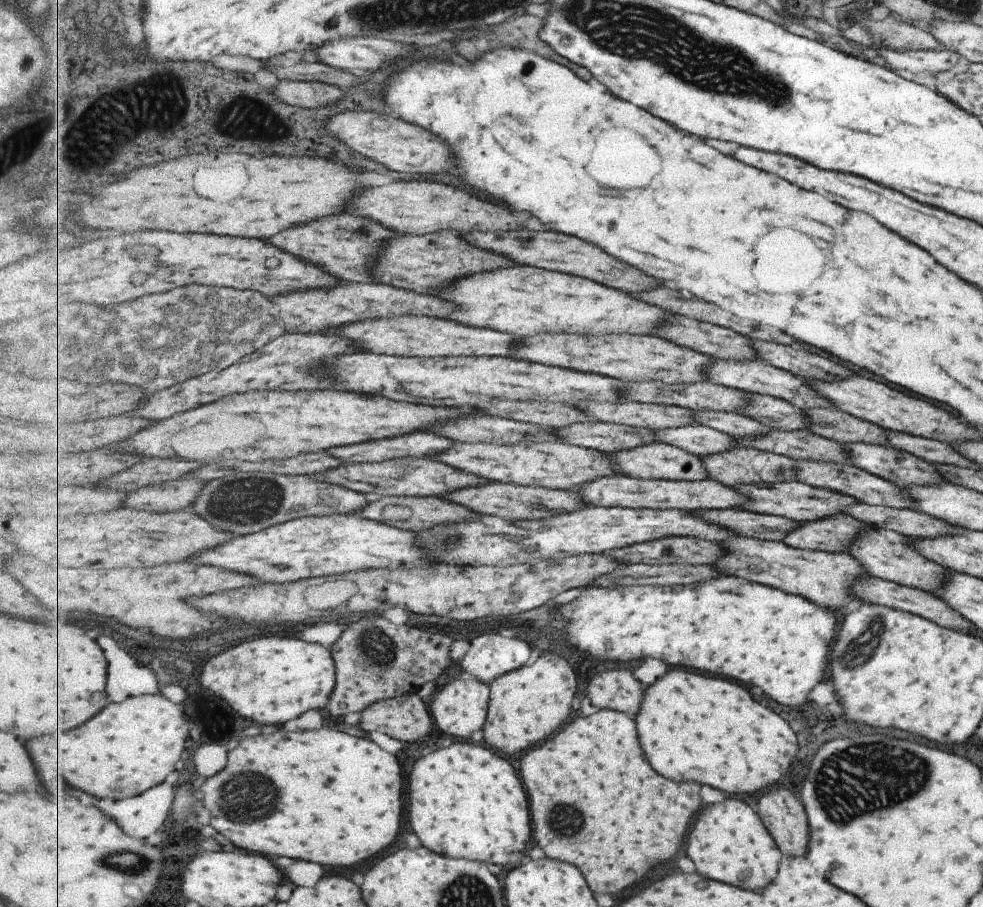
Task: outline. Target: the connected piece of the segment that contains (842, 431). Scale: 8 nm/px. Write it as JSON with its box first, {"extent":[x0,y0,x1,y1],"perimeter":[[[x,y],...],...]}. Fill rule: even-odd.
{"extent":[803,409,887,446],"perimeter":[[[803,409],[809,418],[809,430],[817,436],[843,444],[887,446],[887,431],[837,409]]]}

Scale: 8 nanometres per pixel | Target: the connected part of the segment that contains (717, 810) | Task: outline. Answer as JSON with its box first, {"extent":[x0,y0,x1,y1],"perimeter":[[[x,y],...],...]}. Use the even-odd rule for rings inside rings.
{"extent":[687,798,783,890],"perimeter":[[[727,798],[722,803],[711,804],[709,808],[703,810],[695,824],[693,832],[689,834],[687,854],[697,864],[697,870],[703,876],[729,882],[729,884],[735,884],[735,886],[743,886],[745,890],[763,888],[767,882],[771,882],[777,876],[779,864],[783,860],[782,850],[777,846],[771,832],[765,828],[766,823],[761,822],[759,814],[747,802],[743,802],[739,798]]]}

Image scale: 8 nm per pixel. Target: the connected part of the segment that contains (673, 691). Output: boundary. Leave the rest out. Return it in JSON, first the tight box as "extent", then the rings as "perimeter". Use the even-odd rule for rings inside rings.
{"extent":[637,668,799,794],"perimeter":[[[681,668],[671,670],[647,688],[637,722],[643,750],[647,750],[647,758],[651,758],[651,764],[659,774],[675,778],[677,782],[697,780],[731,794],[751,794],[779,782],[791,770],[791,762],[799,750],[793,728],[771,708],[757,702],[747,688],[733,680],[729,684],[729,680]]]}

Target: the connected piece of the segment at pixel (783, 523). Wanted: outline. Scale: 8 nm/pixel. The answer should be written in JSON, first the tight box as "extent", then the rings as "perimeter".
{"extent":[696,509,802,541],"perimeter":[[[747,509],[698,510],[696,516],[723,526],[740,537],[765,541],[782,541],[791,530],[797,530],[802,521],[782,515],[768,515]]]}

